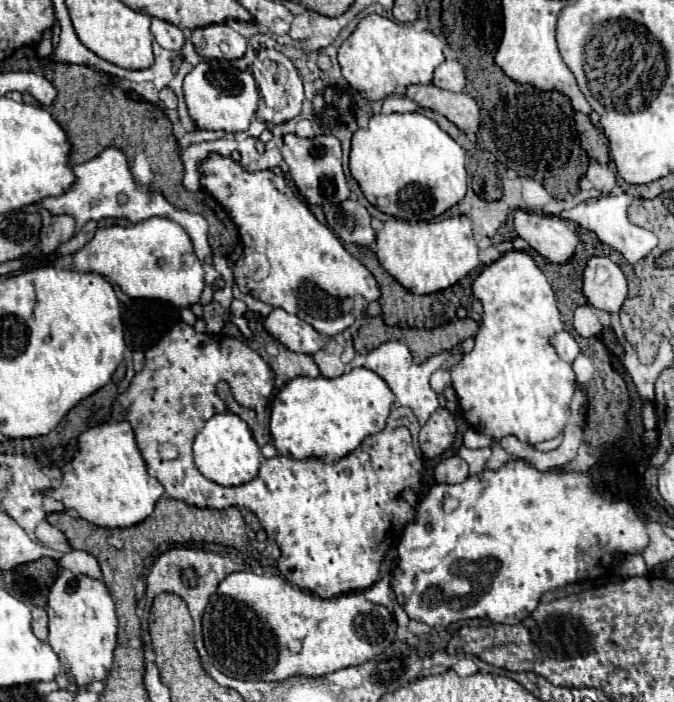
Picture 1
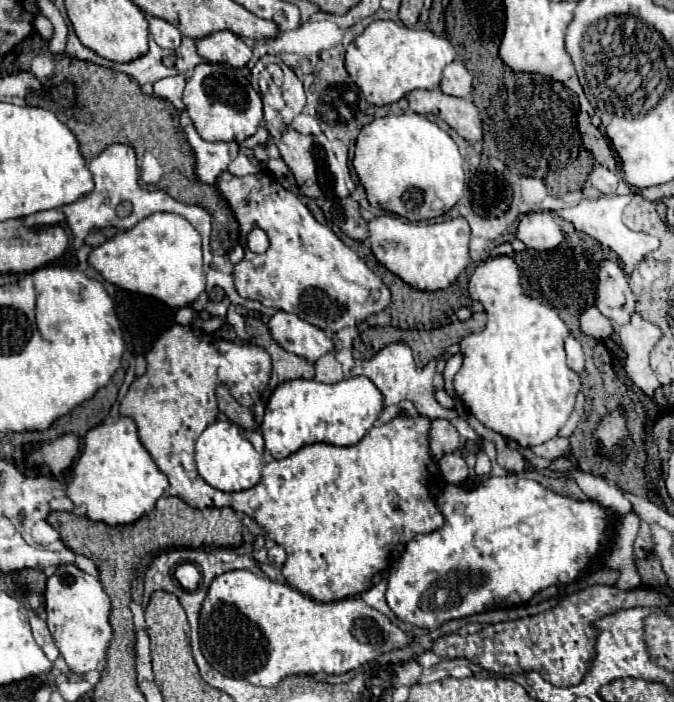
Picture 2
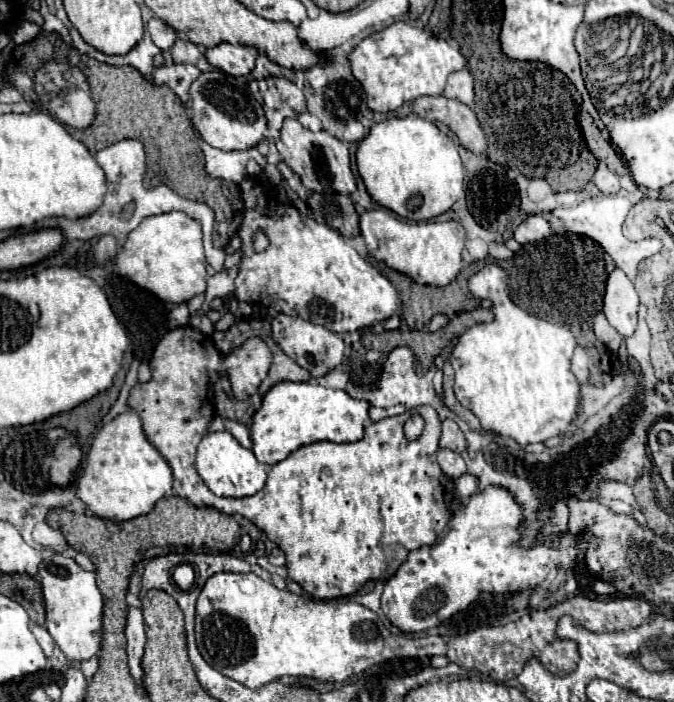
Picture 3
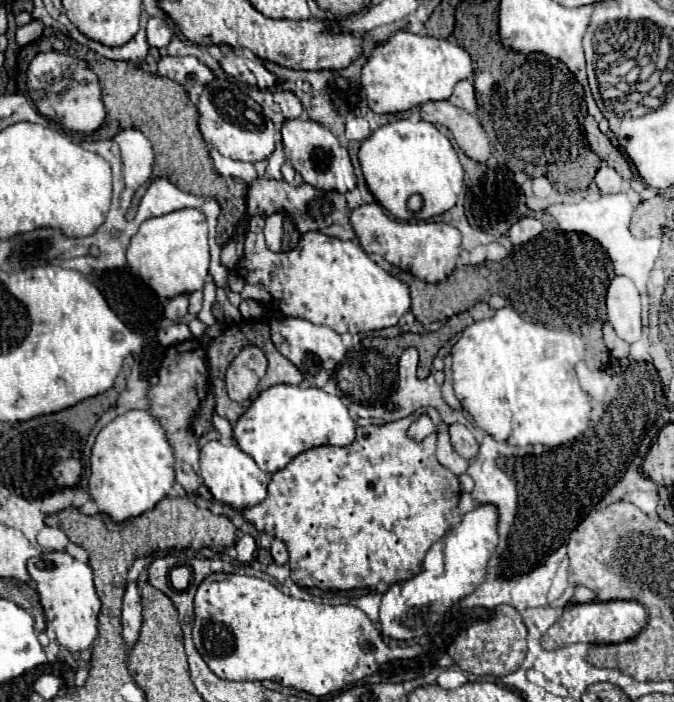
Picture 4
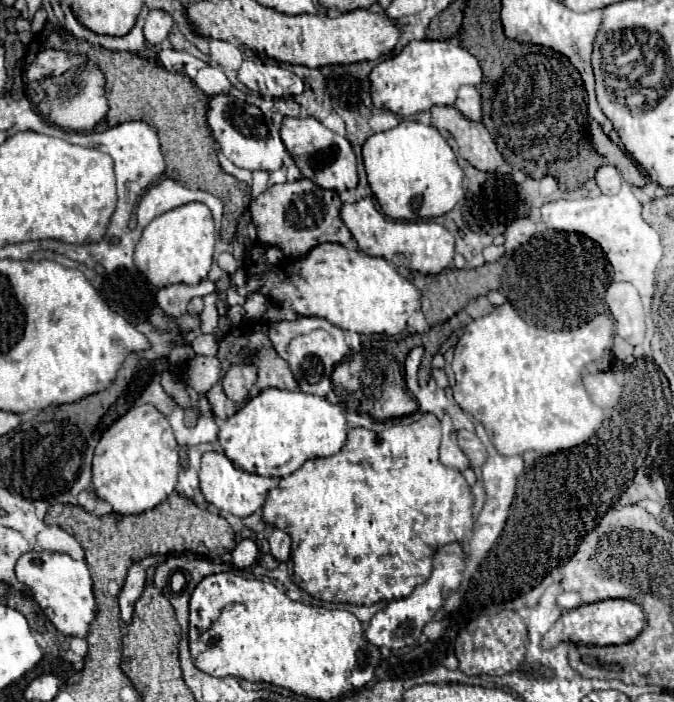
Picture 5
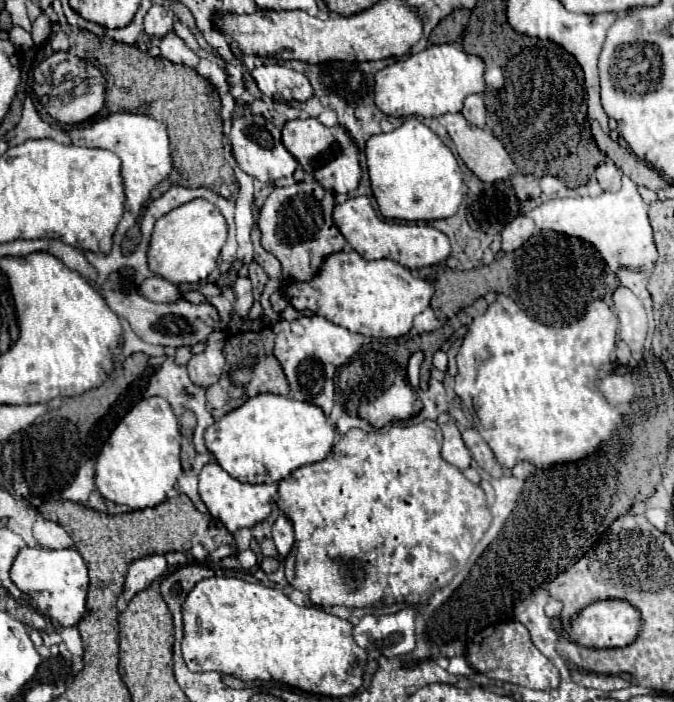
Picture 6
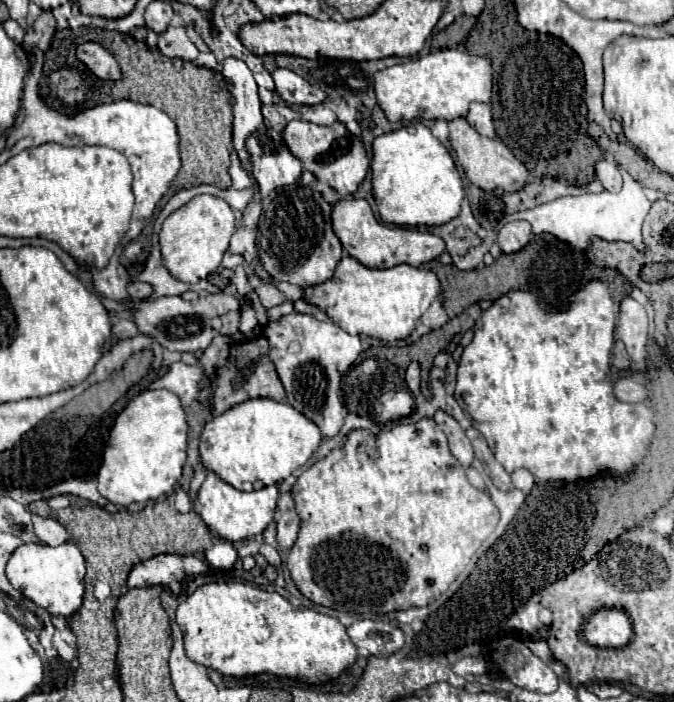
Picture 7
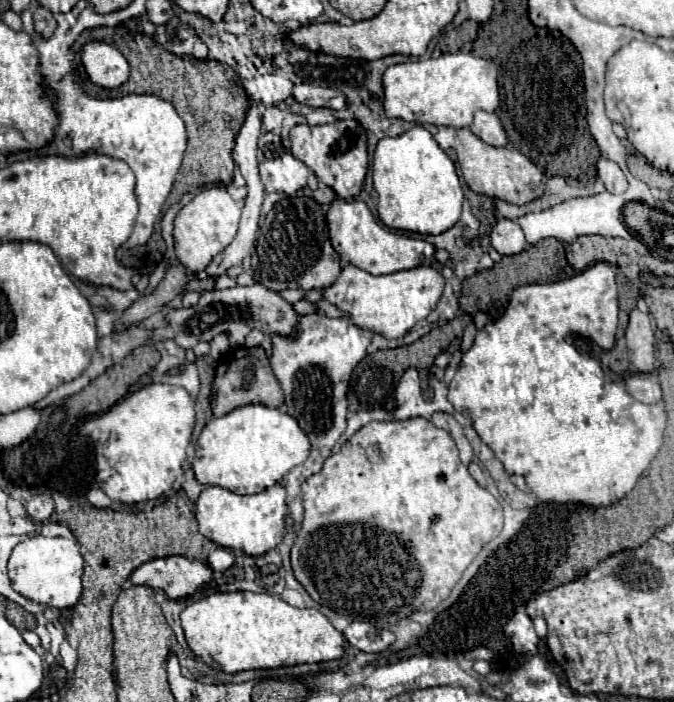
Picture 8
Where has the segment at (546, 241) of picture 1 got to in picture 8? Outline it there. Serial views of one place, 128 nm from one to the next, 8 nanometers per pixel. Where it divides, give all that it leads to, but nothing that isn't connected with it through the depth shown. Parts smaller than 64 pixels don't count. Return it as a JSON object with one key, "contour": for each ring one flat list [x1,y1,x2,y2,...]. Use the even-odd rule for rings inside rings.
{"contour":[[498,220,494,230,490,232,490,240,492,246,502,254,502,256,510,256,510,254,520,254,528,242,524,238,522,228,514,222,514,220]]}

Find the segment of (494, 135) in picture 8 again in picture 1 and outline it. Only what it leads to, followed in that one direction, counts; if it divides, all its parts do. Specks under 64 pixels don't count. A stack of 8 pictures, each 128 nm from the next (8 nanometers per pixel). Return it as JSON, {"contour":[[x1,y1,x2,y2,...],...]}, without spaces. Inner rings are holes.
{"contour":[[446,58,436,70,434,70,434,86,438,88,446,88,450,92,462,92,464,84,466,84,466,76,462,66,458,64,456,58]]}

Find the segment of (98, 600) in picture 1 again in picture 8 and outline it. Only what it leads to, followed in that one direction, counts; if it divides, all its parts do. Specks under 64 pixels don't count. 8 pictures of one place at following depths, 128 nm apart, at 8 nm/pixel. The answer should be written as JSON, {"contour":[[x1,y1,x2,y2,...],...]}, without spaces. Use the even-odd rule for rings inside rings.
{"contour":[[42,534,22,540,8,560,8,576,18,594,50,608,72,608,82,594,82,570,84,560,80,556,80,544,74,538,46,538]]}

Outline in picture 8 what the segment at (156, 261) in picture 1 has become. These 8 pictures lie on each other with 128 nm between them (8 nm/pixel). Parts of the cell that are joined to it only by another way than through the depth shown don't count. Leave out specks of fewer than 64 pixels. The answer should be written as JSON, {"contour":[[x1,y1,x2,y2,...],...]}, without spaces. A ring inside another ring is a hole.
{"contour":[[208,188,196,194,174,218,174,252,176,260,186,268,188,274,202,272,216,254,220,254,232,240,238,230,240,206,230,198,226,190]]}

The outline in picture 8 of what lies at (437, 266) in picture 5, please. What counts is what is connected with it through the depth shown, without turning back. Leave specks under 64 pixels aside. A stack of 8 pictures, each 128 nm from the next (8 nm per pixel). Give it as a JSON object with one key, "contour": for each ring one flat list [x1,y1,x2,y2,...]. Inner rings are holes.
{"contour":[[336,198,330,204,326,220,328,220,328,230,330,230,330,240,332,240,334,250,346,262,358,266,360,270,366,270,370,274,392,274,392,272,416,268,426,260,426,256,424,256,424,248,428,244,426,240,398,234,392,230,384,230,376,222,372,212,368,210,366,202,362,202,362,200,348,202,348,200]]}

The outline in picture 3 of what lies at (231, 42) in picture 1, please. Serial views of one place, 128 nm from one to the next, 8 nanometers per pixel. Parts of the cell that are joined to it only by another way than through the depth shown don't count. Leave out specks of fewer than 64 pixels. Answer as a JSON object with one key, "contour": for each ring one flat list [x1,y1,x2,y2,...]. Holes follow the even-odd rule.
{"contour":[[220,42,214,48,206,48,204,56,214,68,224,70,230,76,246,76,254,68,256,50,242,44]]}

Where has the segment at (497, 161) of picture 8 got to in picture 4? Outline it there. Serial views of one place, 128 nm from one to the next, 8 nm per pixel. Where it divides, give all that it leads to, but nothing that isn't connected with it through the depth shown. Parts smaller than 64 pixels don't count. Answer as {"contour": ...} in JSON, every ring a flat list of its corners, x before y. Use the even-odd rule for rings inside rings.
{"contour":[[442,100,442,102,424,102,420,106,420,116,426,122,446,126,468,158,476,162,488,162,492,148,484,128,480,126,474,114,458,106,452,106,448,100]]}

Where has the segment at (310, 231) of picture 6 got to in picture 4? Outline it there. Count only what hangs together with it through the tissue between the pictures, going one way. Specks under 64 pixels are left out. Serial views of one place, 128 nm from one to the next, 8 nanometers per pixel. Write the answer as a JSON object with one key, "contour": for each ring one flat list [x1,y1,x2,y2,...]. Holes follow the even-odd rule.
{"contour":[[256,178,254,182,248,184,246,204,248,204,250,216,252,214,268,216,274,212,286,212,294,220,300,234,304,234,308,230,320,230,320,232,340,238,340,240,354,240,356,238,354,228,350,224,350,210,348,210,346,198,340,192,324,192,324,190,318,190,310,184,302,184,302,186,294,188,284,180,276,182,270,178]]}

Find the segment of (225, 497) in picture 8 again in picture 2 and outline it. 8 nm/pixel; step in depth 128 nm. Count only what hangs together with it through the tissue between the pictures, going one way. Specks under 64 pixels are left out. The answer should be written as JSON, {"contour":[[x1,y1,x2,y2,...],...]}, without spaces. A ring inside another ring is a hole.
{"contour":[[230,420,212,422,196,440,196,466,200,476,214,488,222,492,248,490,260,482,262,474,262,454,254,450,248,438,242,434,242,428]]}

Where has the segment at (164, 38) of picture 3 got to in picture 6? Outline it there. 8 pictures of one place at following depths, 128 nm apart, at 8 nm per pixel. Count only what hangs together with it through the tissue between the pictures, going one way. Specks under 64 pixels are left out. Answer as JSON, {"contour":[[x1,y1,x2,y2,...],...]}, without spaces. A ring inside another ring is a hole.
{"contour":[[152,6,144,16,144,30,150,38,164,38,172,30,174,12,164,6]]}

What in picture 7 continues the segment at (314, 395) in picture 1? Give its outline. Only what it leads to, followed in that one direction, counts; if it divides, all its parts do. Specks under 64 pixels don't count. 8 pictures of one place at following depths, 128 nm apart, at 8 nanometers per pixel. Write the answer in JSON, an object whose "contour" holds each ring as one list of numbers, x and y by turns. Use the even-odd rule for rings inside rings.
{"contour":[[270,398,246,400,210,420,200,436,200,458,204,468,216,472,238,490,256,490,278,484,304,466,322,442,322,432,302,412]]}

